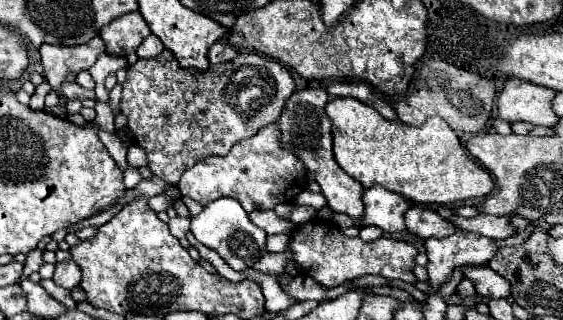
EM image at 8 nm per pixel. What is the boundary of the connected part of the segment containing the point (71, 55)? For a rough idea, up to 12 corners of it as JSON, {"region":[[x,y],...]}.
{"region":[[99,36],[79,46],[39,48],[45,78],[65,108],[61,84],[105,52]]}

